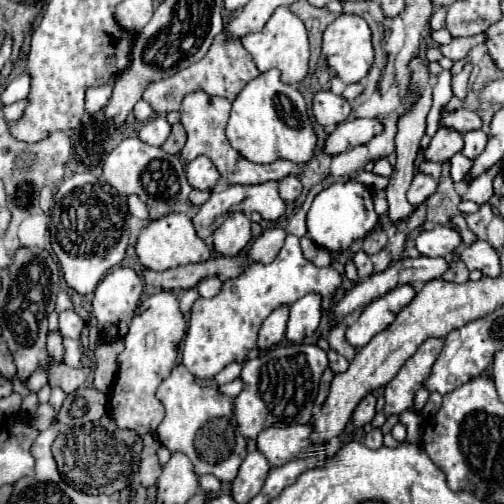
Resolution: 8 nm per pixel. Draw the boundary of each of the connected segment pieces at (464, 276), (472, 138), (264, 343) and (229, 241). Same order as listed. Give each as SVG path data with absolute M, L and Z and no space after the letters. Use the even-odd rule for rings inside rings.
M454 259L450 269L444 273L442 279L450 281L450 283L466 283L468 281L468 269L460 259Z
M470 131L468 135L464 135L464 149L462 153L470 159L476 159L476 155L480 155L480 151L484 151L486 147L486 133L484 131Z
M280 305L262 323L260 337L258 337L260 349L268 349L268 347L272 347L284 339L284 331L286 331L286 323L288 323L288 311L290 311L290 305Z
M234 211L212 233L212 237L214 237L214 249L216 249L216 253L220 253L224 257L238 255L252 241L250 219L242 211Z

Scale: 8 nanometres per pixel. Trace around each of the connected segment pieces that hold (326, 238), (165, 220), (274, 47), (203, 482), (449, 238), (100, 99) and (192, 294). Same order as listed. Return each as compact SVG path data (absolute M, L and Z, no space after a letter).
M356 181L334 183L332 187L324 189L316 195L310 211L308 211L308 237L322 249L330 253L346 251L352 241L364 239L378 223L378 215L372 205L370 189Z
M174 213L166 215L158 221L152 221L142 227L138 243L136 243L136 255L142 263L142 267L152 269L152 271L166 271L174 269L178 265L188 265L188 263L204 263L212 259L212 253L208 245L196 235L196 229L192 225L192 219L184 213Z
M278 7L268 19L268 23L262 27L262 31L244 35L242 45L252 55L260 73L276 67L282 71L284 83L300 83L308 75L308 59L310 59L308 33L306 33L302 19L296 17L288 7Z
M202 475L198 481L200 489L206 491L206 493L218 493L220 487L222 487L222 483L214 475Z
M436 225L432 231L420 231L416 239L416 249L426 257L446 257L462 245L462 237L458 229Z
M102 85L102 89L92 89L86 93L86 111L88 113L96 113L100 111L108 99L110 99L110 89L106 89L110 85Z
M196 287L186 289L186 291L180 295L180 311L182 311L182 313L190 313L190 309L192 309L192 305L194 305L196 299L198 299Z

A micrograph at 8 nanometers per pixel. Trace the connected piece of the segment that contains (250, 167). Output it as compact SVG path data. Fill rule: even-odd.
M206 93L184 95L182 109L180 109L180 121L188 133L188 141L182 149L182 159L186 163L196 159L198 155L208 155L216 163L222 179L226 179L230 185L234 185L234 183L258 185L258 183L266 183L266 181L280 181L280 179L286 179L288 175L300 177L302 167L294 165L290 161L274 161L270 165L254 165L254 163L246 161L238 151L234 151L226 139L226 133L224 133L224 125L228 123L228 111L230 109L232 109L232 103L228 99L212 97Z

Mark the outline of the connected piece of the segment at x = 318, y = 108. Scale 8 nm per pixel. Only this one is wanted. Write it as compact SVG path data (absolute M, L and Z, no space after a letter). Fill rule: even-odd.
M318 91L312 99L312 111L322 127L332 129L348 119L352 107L342 95L334 95L332 91Z

